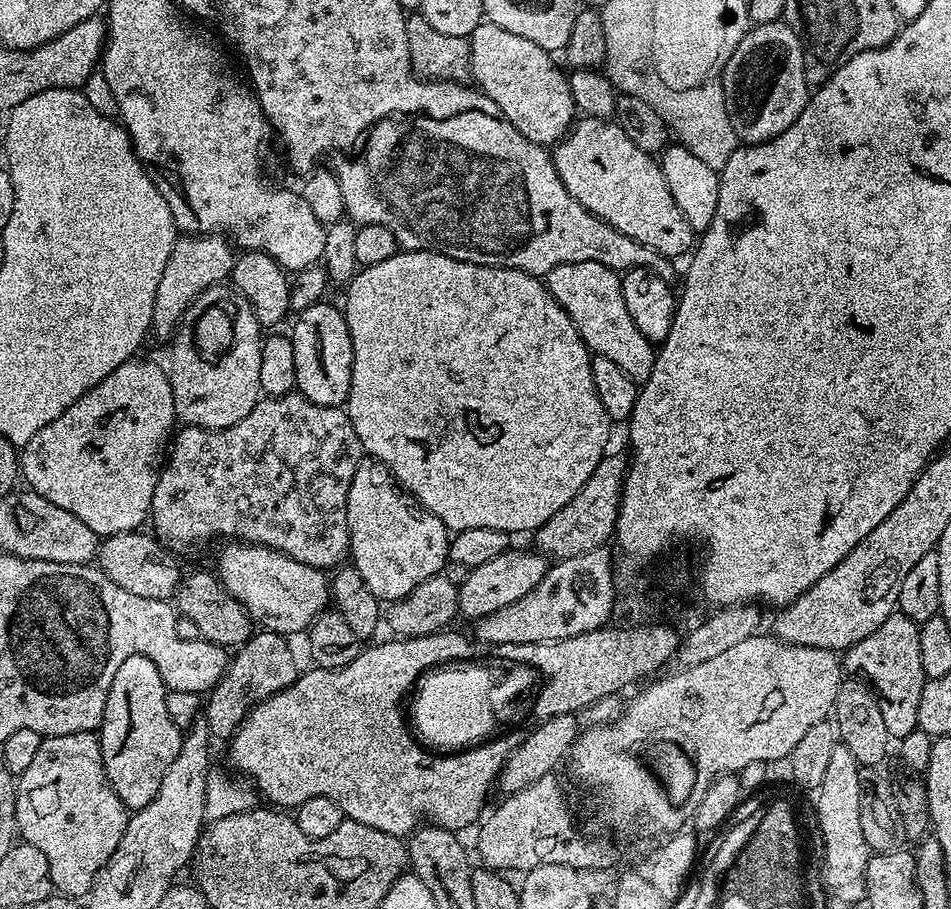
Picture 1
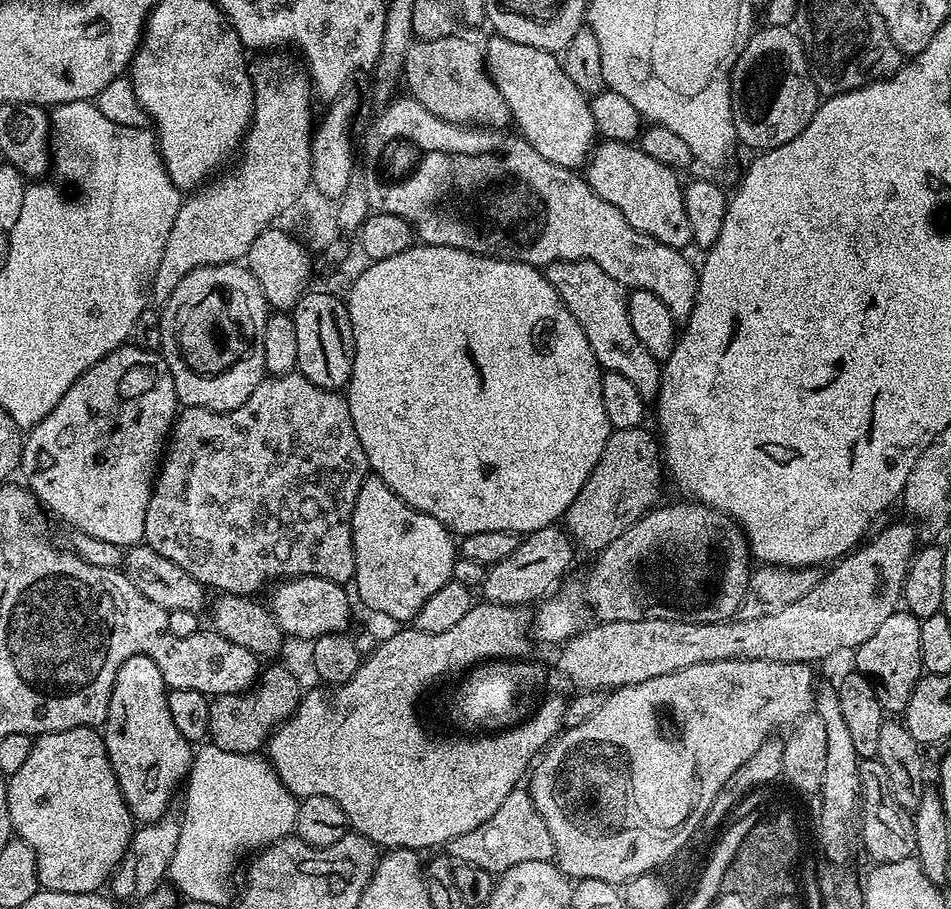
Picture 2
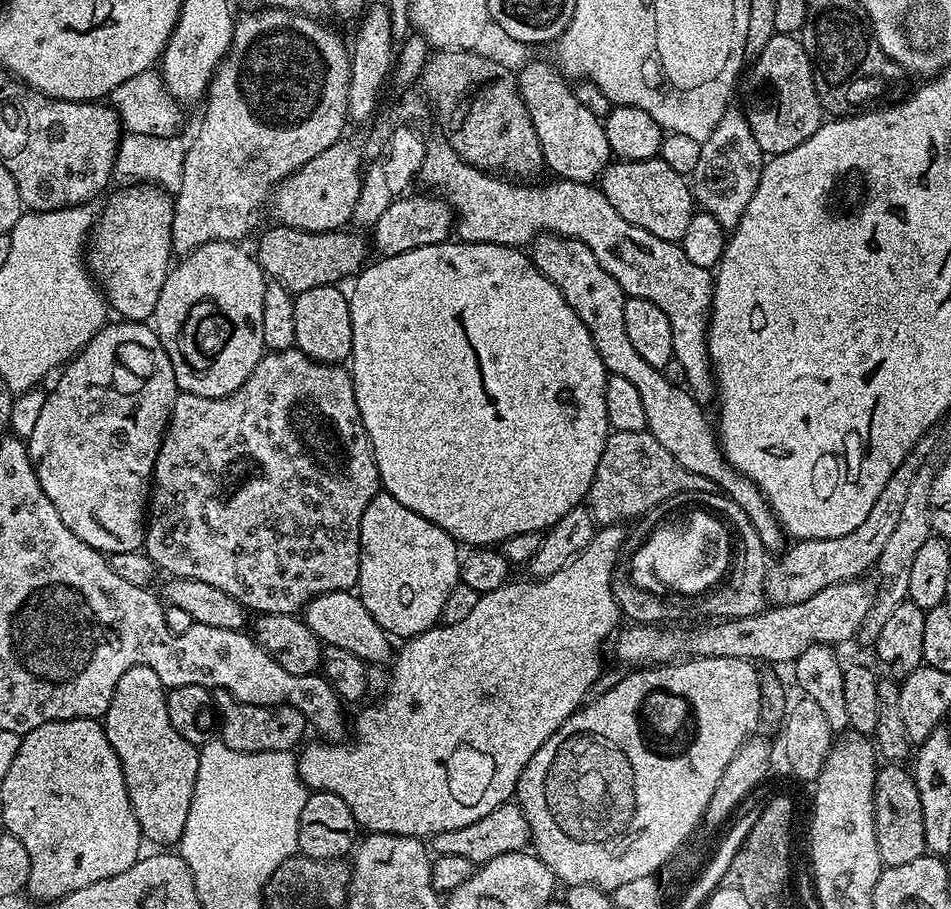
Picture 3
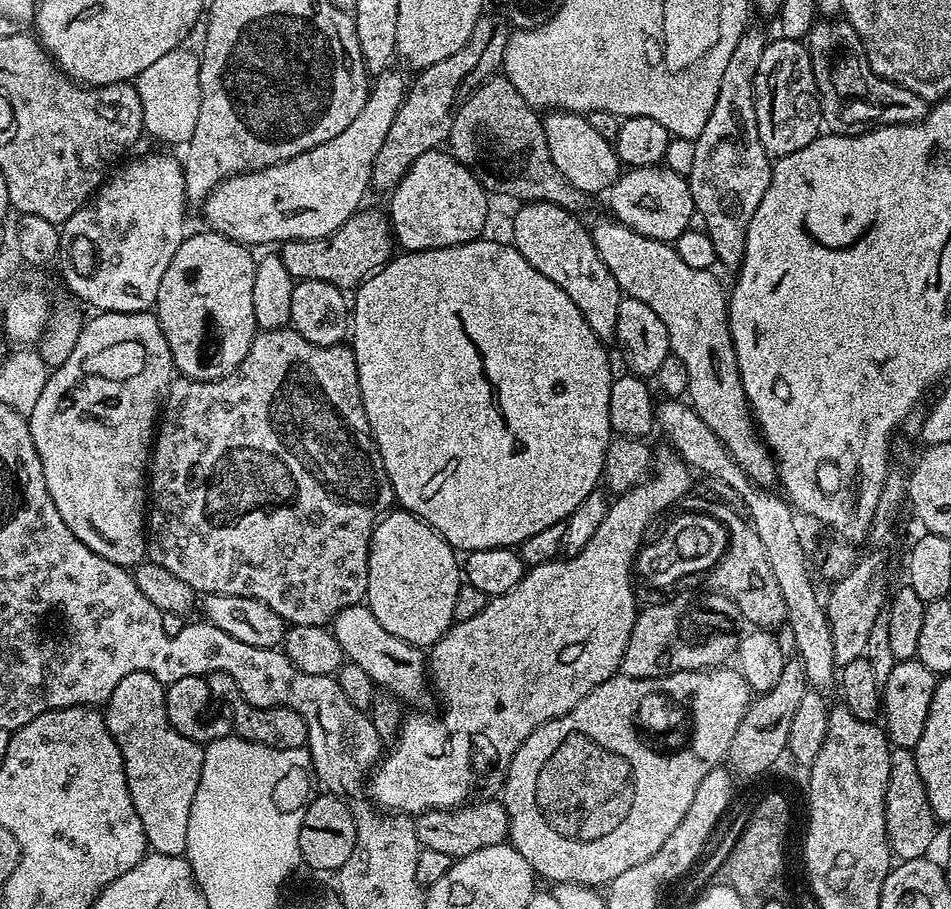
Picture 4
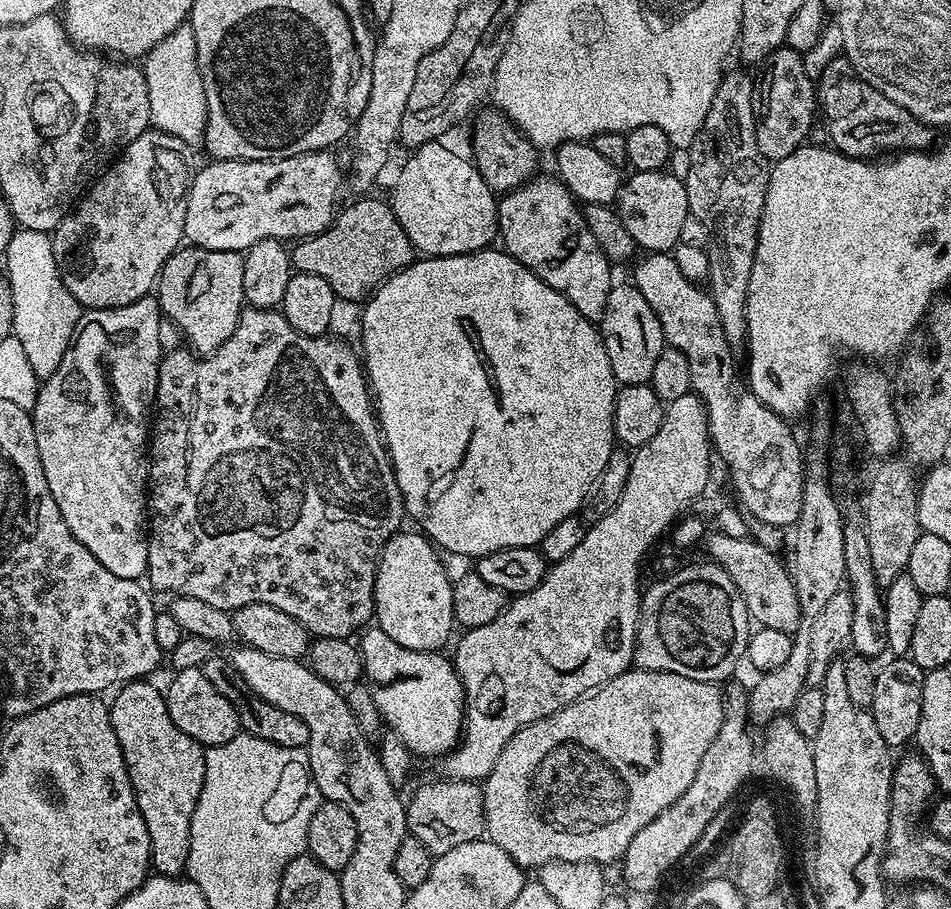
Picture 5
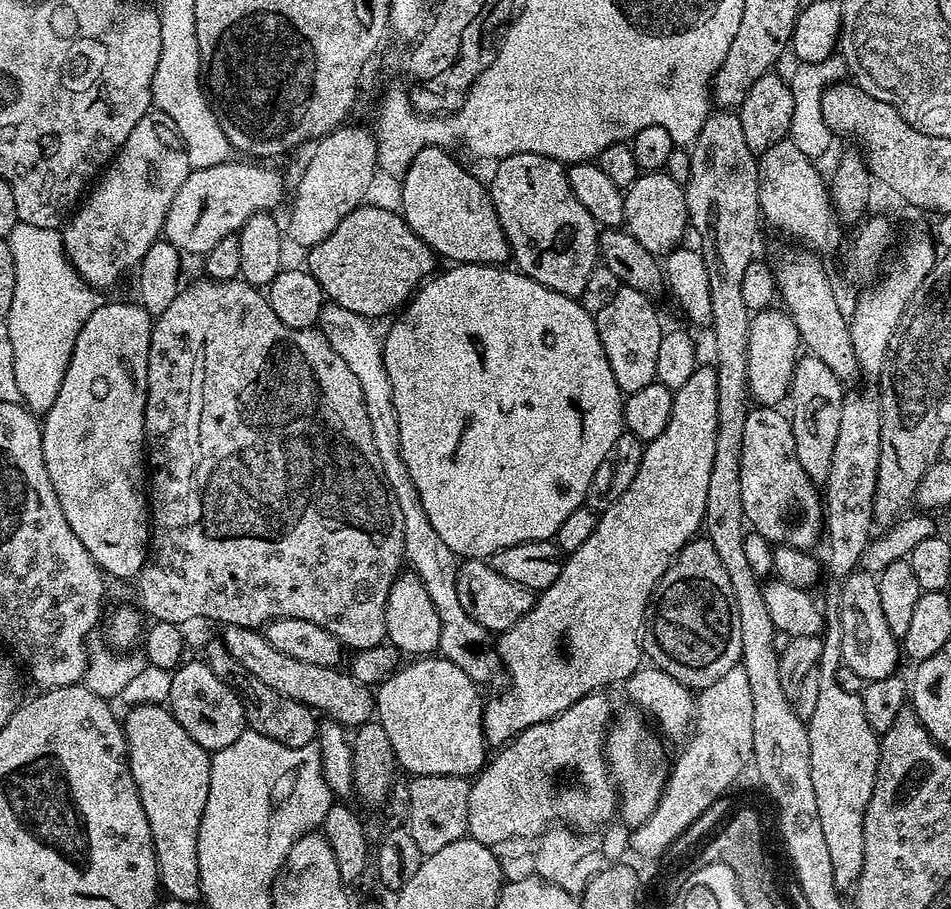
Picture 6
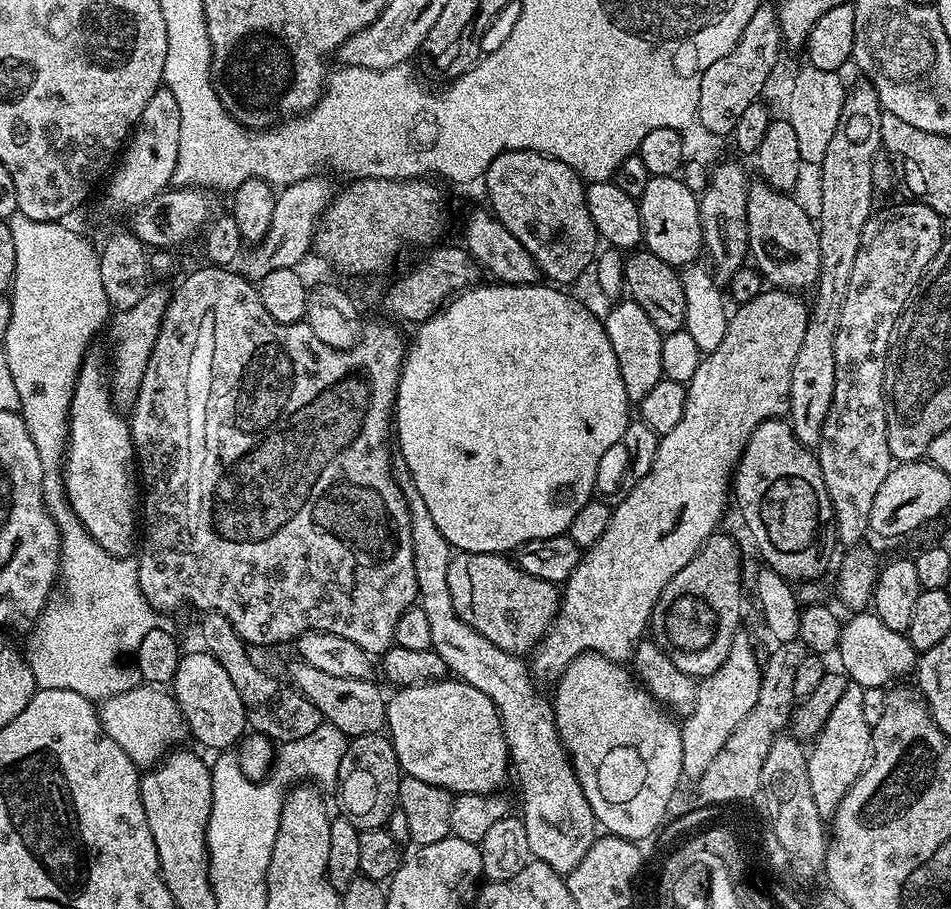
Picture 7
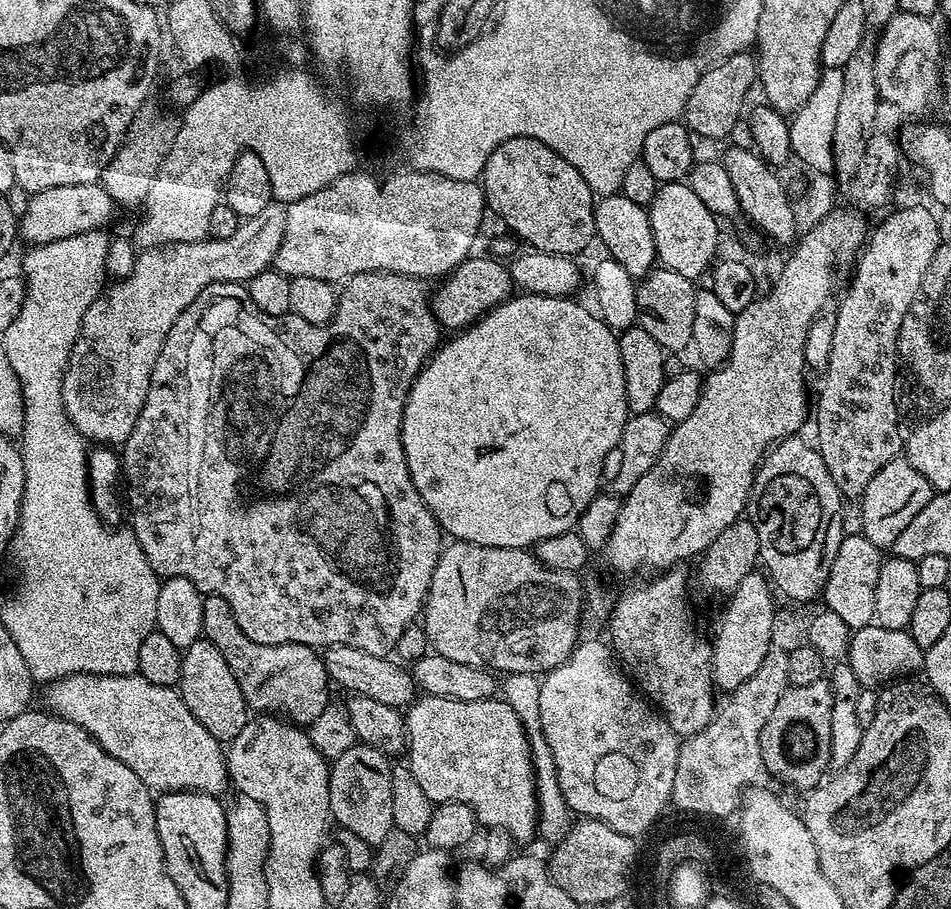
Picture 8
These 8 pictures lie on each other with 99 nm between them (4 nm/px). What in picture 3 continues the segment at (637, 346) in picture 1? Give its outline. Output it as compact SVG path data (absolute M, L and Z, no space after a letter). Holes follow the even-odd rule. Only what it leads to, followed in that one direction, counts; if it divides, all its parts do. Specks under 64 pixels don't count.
M545 234L532 241L530 259L546 279L558 286L562 298L570 302L570 310L574 310L574 314L582 318L582 326L590 330L594 350L598 350L598 358L602 358L606 371L613 376L627 378L637 388L642 411L646 414L646 431L658 438L658 442L662 442L662 446L666 446L666 450L670 450L670 454L674 454L674 458L678 458L678 462L682 462L686 470L702 474L702 478L714 482L723 495L742 506L754 530L758 530L758 538L762 538L764 549L772 554L779 553L785 547L786 533L776 520L764 493L750 478L737 472L732 463L725 460L713 421L712 424L708 421L705 409L692 397L687 387L679 383L671 384L661 369L650 366L638 355L638 350L634 350L626 334L624 291L610 274L606 274L606 270L602 270L590 246L570 236Z

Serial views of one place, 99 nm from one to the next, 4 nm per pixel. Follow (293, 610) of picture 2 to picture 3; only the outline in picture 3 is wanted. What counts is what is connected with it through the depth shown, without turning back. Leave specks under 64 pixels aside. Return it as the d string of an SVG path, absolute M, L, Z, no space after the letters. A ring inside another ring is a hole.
M355 591L327 592L321 596L313 596L302 609L302 619L325 645L350 650L350 654L362 658L372 666L389 659L390 637L380 629L378 622L374 622Z

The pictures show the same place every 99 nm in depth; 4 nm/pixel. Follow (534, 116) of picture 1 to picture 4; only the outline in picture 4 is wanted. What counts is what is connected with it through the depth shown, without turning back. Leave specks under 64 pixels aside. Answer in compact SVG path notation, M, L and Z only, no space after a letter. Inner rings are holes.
M552 110L543 117L544 133L548 139L550 158L562 170L566 182L589 194L607 193L612 183L621 176L622 165L616 157L613 141L602 138L590 126L587 115L579 112Z

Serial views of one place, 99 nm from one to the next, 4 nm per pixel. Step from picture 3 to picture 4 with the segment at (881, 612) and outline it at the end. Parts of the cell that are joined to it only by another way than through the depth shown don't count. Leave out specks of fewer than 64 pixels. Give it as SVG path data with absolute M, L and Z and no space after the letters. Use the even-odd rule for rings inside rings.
M880 550L872 551L876 552L870 553L865 560L864 557L857 559L855 566L831 585L832 593L828 600L826 596L828 626L834 638L834 662L837 669L842 669L846 662L854 662L865 655L874 620L886 608L886 593L889 591L888 560Z

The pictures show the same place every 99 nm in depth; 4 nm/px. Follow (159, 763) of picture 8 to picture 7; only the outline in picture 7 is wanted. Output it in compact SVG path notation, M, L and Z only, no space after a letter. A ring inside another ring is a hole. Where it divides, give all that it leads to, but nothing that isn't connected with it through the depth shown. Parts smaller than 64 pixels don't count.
M137 686L126 690L117 696L103 701L98 708L102 726L122 750L126 750L128 757L135 762L141 769L147 770L160 763L169 752L186 740L186 725L184 715L180 713L180 708L176 704L176 698L171 691L165 690L160 686Z

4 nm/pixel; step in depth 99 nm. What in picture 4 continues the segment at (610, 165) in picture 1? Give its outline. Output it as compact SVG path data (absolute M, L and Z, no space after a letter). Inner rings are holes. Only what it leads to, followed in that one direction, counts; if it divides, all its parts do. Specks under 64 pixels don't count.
M663 166L627 169L612 183L606 199L612 207L611 215L621 224L646 238L665 242L675 242L687 232L696 216L694 198L690 194L687 179Z

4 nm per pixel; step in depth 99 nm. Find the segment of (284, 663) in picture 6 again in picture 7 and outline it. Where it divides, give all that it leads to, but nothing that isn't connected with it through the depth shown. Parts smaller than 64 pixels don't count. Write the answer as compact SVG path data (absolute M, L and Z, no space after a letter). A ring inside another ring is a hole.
M292 658L288 664L287 683L295 687L310 702L327 723L338 726L346 737L361 736L367 732L385 731L388 722L388 705L386 696L380 693L375 679L359 680L358 678L334 678L334 674L326 674L322 670L314 670L314 666Z

